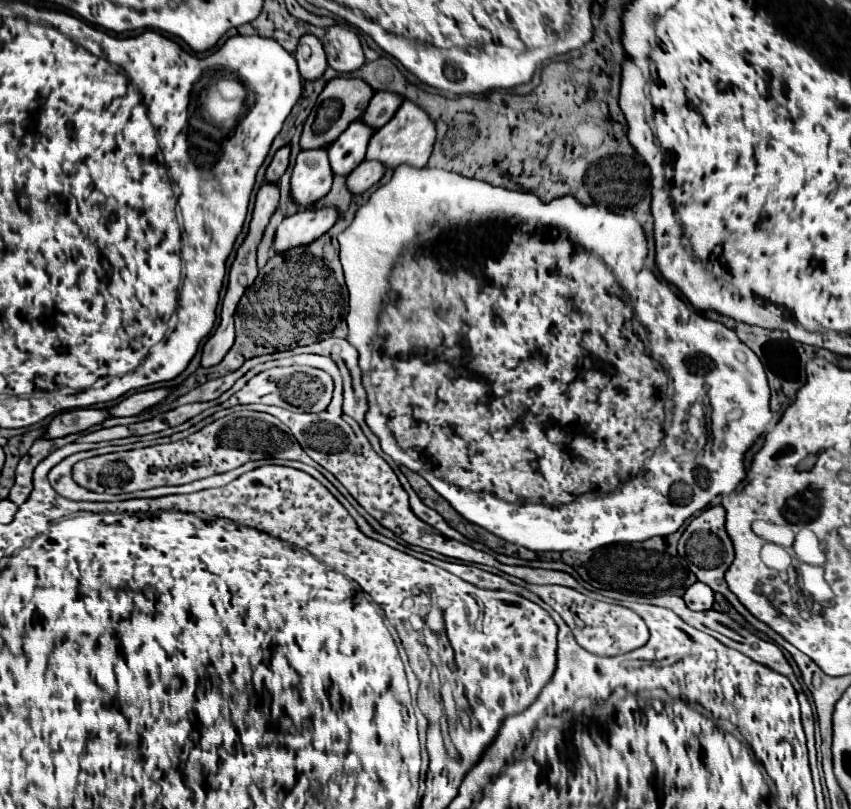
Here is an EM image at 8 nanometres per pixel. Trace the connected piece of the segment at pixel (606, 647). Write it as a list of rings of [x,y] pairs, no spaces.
[[[566,586],[536,588],[536,594],[564,618],[564,622],[570,626],[576,642],[584,650],[588,650],[596,656],[626,654],[626,652],[636,650],[648,642],[648,628],[646,628],[644,620],[636,612],[632,612],[630,608],[624,608],[620,604],[592,600],[592,598],[580,594],[572,588],[566,588]]]

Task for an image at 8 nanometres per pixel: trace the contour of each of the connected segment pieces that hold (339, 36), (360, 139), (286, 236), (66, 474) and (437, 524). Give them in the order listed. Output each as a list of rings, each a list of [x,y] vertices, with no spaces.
[[[334,24],[326,30],[324,50],[328,56],[328,64],[336,72],[352,72],[366,60],[358,36],[340,24]]]
[[[354,120],[344,130],[344,136],[340,136],[340,140],[336,140],[328,150],[330,166],[332,166],[334,174],[348,176],[364,160],[368,142],[374,136],[374,132],[376,132],[376,128],[370,128],[362,120]]]
[[[334,206],[306,208],[296,212],[294,216],[288,216],[276,230],[274,252],[286,252],[290,248],[314,242],[316,238],[326,234],[338,218],[340,212]]]
[[[88,450],[88,452],[76,452],[68,458],[64,458],[60,464],[56,464],[50,474],[48,474],[48,480],[52,484],[52,488],[64,496],[64,498],[70,498],[70,500],[88,500],[88,502],[102,502],[106,500],[106,494],[96,494],[96,492],[90,492],[86,488],[80,488],[74,480],[72,480],[72,466],[78,462],[78,460],[84,460],[88,456],[94,456],[96,452],[94,450]]]
[[[406,480],[406,482],[400,482],[402,486],[404,486],[404,490],[408,492],[408,496],[410,496],[410,508],[412,508],[412,512],[420,518],[420,520],[424,520],[426,524],[430,524],[430,526],[434,526],[438,532],[442,532],[444,536],[450,536],[450,538],[458,538],[456,536],[456,530],[438,514],[438,512],[434,512],[432,508],[428,508],[420,498],[418,498],[418,494],[414,492],[414,488],[410,486],[410,482]]]

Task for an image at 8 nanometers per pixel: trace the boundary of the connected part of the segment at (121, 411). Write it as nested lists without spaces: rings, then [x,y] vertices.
[[[172,388],[142,390],[142,392],[136,392],[136,394],[128,396],[120,404],[112,406],[110,412],[112,412],[112,416],[136,416],[136,414],[140,414],[140,412],[144,412],[144,410],[154,408],[156,404],[160,404],[170,392],[172,392]]]

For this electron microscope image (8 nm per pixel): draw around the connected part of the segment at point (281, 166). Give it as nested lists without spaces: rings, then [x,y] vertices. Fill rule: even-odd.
[[[282,146],[276,154],[274,154],[274,158],[272,158],[272,162],[270,162],[270,166],[268,166],[268,170],[266,170],[266,180],[268,182],[278,182],[280,180],[280,176],[286,172],[286,168],[288,168],[288,158],[290,158],[290,146]]]

